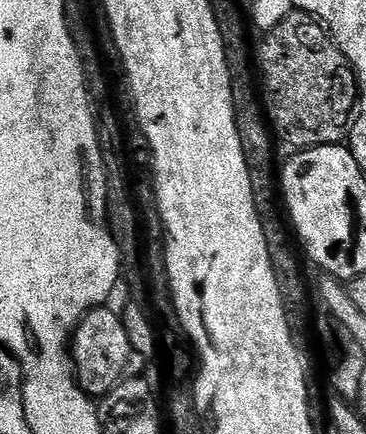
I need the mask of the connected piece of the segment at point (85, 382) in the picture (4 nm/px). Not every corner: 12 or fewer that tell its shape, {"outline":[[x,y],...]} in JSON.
{"outline":[[90,310],[73,335],[88,396],[128,377],[129,332],[118,313]]}

